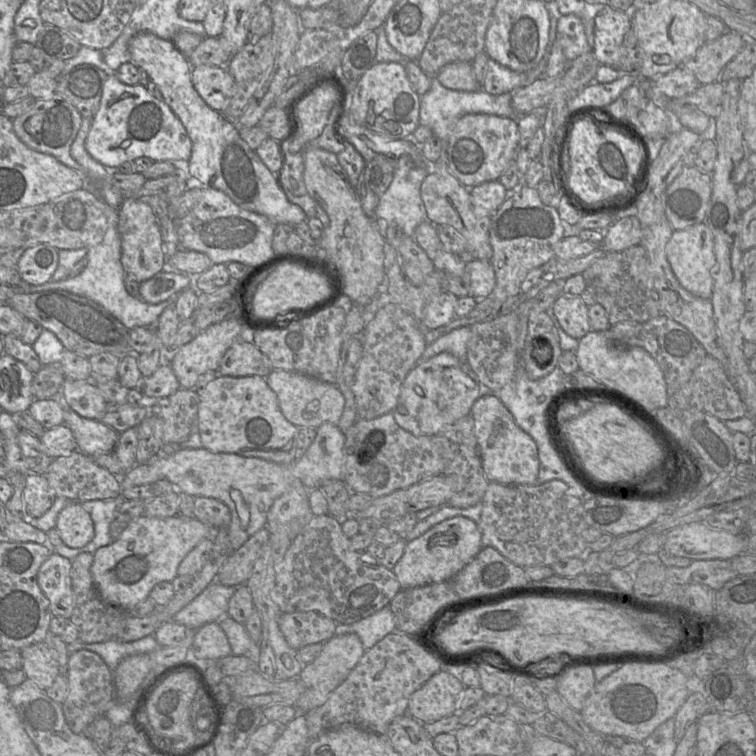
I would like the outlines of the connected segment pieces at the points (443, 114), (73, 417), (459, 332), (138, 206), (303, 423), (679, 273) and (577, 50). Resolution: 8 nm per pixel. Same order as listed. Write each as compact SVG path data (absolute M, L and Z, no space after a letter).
M432 77L430 89L420 97L419 125L431 128L433 135L446 141L456 121L466 114L491 114L517 119L519 115L512 107L512 93L492 95L482 88L474 91L458 91L445 88L436 77Z
M60 397L64 423L72 431L77 448L88 456L112 453L119 434L101 421L88 419L76 413Z
M468 326L453 329L443 334L431 344L427 345L415 365L422 363L442 352L451 353L461 361L467 359L467 343L471 337L471 329Z
M125 197L118 208L118 217L118 232L121 238L121 263L124 272L133 275L141 283L165 269L166 250L160 225L152 208L139 199Z
M273 369L265 379L277 396L282 414L296 427L317 429L325 422L338 424L344 410L345 398L337 385L282 369Z
M698 223L683 230L674 230L666 244L666 257L681 286L696 297L712 297L712 269L716 263L713 234L704 223Z
M574 15L559 16L556 41L569 62L591 50L581 19Z

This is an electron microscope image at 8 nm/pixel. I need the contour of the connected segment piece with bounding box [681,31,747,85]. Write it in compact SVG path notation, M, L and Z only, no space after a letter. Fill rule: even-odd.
M727 31L717 40L706 42L681 66L689 69L701 85L714 83L720 79L725 66L742 50L746 41L739 33Z

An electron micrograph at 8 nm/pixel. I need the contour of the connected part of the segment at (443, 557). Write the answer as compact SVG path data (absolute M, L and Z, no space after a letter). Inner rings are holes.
M463 516L447 519L408 542L404 554L393 568L401 589L445 582L456 576L482 549L478 525Z

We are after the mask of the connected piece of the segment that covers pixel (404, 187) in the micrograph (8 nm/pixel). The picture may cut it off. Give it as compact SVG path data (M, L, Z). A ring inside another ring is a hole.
M407 155L399 157L396 160L393 180L384 194L380 196L375 218L372 219L383 219L388 223L396 223L401 227L404 235L413 237L417 226L428 221L420 189L429 172L430 166L416 166Z

